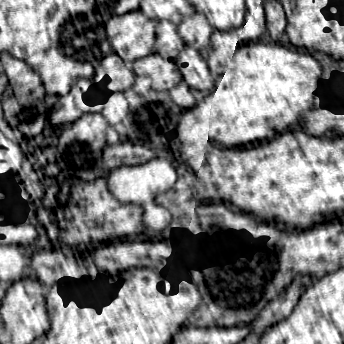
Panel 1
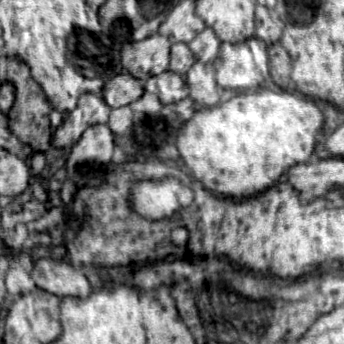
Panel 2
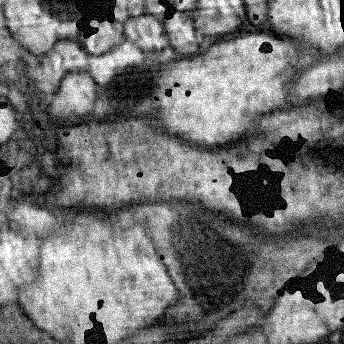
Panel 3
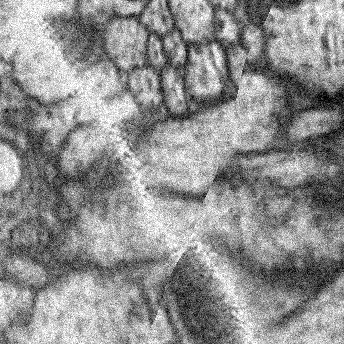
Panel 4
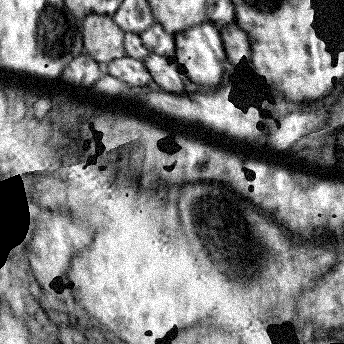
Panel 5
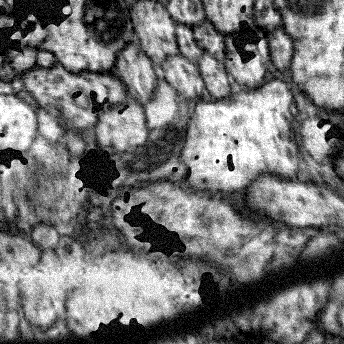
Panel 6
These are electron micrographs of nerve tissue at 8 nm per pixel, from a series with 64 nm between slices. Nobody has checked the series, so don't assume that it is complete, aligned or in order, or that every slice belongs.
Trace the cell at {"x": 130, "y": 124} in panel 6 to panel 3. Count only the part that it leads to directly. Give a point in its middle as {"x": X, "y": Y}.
{"x": 74, "y": 101}

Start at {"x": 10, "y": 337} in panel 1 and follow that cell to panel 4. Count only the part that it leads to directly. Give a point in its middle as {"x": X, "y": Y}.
{"x": 6, "y": 302}

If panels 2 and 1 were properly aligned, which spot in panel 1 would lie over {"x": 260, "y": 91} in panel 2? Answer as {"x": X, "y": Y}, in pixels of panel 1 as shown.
{"x": 259, "y": 44}

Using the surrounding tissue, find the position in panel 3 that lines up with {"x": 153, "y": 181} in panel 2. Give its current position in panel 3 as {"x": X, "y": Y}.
{"x": 131, "y": 132}

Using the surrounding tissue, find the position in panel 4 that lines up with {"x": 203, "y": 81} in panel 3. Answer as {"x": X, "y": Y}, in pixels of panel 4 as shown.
{"x": 191, "y": 142}

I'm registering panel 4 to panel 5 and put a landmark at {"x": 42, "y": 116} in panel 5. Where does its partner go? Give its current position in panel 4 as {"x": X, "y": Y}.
{"x": 52, "y": 181}

